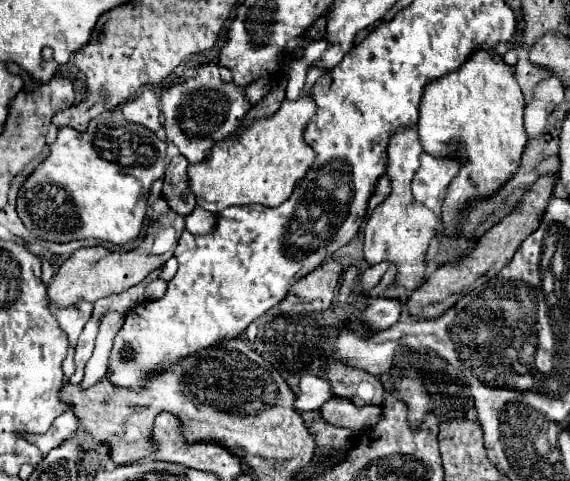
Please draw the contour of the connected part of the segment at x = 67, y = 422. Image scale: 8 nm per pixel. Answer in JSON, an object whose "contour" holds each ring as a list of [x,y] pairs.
{"contour":[[[70,405],[68,411],[66,411],[64,415],[58,415],[58,417],[54,419],[52,427],[50,427],[44,435],[36,437],[34,441],[36,441],[38,449],[46,455],[46,453],[50,453],[50,449],[58,447],[58,445],[60,445],[62,441],[66,441],[72,433],[76,433],[76,427],[78,427],[78,423],[76,423],[76,415],[74,415],[74,407]]]}

